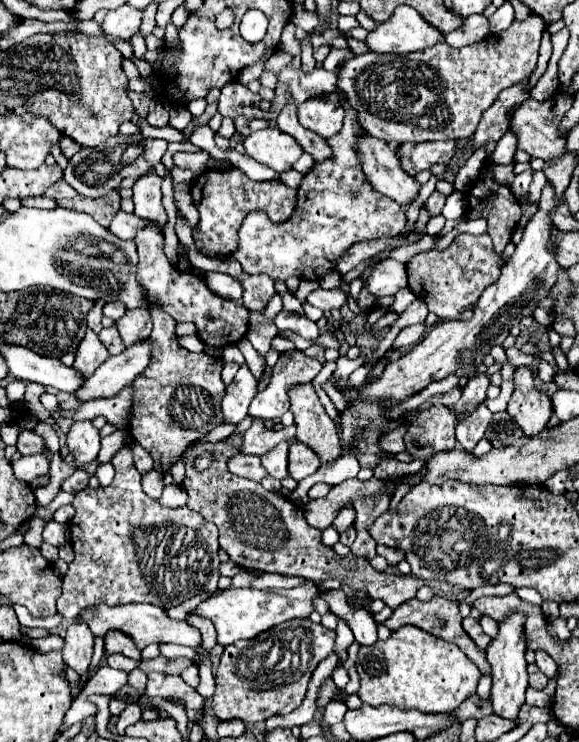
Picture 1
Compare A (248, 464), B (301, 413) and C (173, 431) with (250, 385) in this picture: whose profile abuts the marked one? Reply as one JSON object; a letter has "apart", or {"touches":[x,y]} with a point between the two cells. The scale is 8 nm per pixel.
{"A":"apart","B":"apart","C":{"touches":[220,403]}}

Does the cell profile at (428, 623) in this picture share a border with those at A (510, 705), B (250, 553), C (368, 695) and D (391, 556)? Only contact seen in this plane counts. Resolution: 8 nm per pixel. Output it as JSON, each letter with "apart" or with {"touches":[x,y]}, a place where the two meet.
{"A":{"touches":[487,661]},"B":{"touches":[447,597]},"C":{"touches":[444,640]},"D":"apart"}

